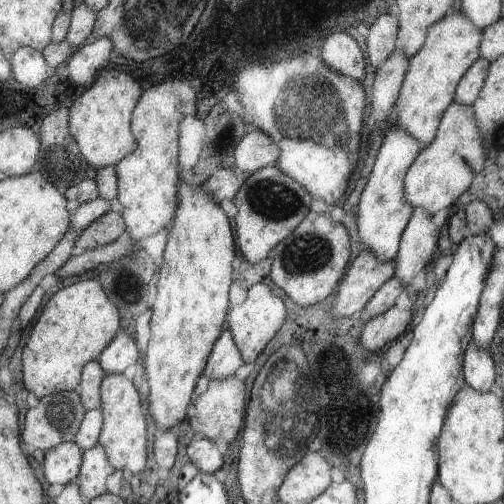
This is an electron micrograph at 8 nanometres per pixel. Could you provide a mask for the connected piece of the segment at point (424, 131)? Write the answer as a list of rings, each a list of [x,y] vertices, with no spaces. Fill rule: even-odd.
[[[447,14],[429,28],[423,48],[409,58],[405,78],[395,102],[395,122],[393,128],[405,130],[419,144],[419,150],[427,148],[439,130],[441,116],[451,104],[471,106],[485,82],[489,68],[487,60],[479,58],[481,30],[463,14]]]

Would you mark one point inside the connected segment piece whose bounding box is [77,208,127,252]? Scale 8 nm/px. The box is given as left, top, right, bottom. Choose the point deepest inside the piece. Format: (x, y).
(106, 230)

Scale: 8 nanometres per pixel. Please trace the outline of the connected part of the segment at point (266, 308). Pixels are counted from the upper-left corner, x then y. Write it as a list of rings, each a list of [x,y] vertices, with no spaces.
[[[253,284],[247,290],[245,300],[239,306],[231,308],[231,314],[227,314],[227,332],[231,334],[239,354],[243,358],[243,364],[253,364],[257,354],[273,338],[273,334],[283,324],[283,320],[285,320],[285,306],[279,300],[279,296],[275,296],[267,284]]]

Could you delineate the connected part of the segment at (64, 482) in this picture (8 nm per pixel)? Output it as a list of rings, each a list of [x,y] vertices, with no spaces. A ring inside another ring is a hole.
[[[77,442],[61,444],[45,454],[43,462],[45,478],[49,484],[59,484],[67,488],[79,478],[83,462],[85,462],[85,450]]]

